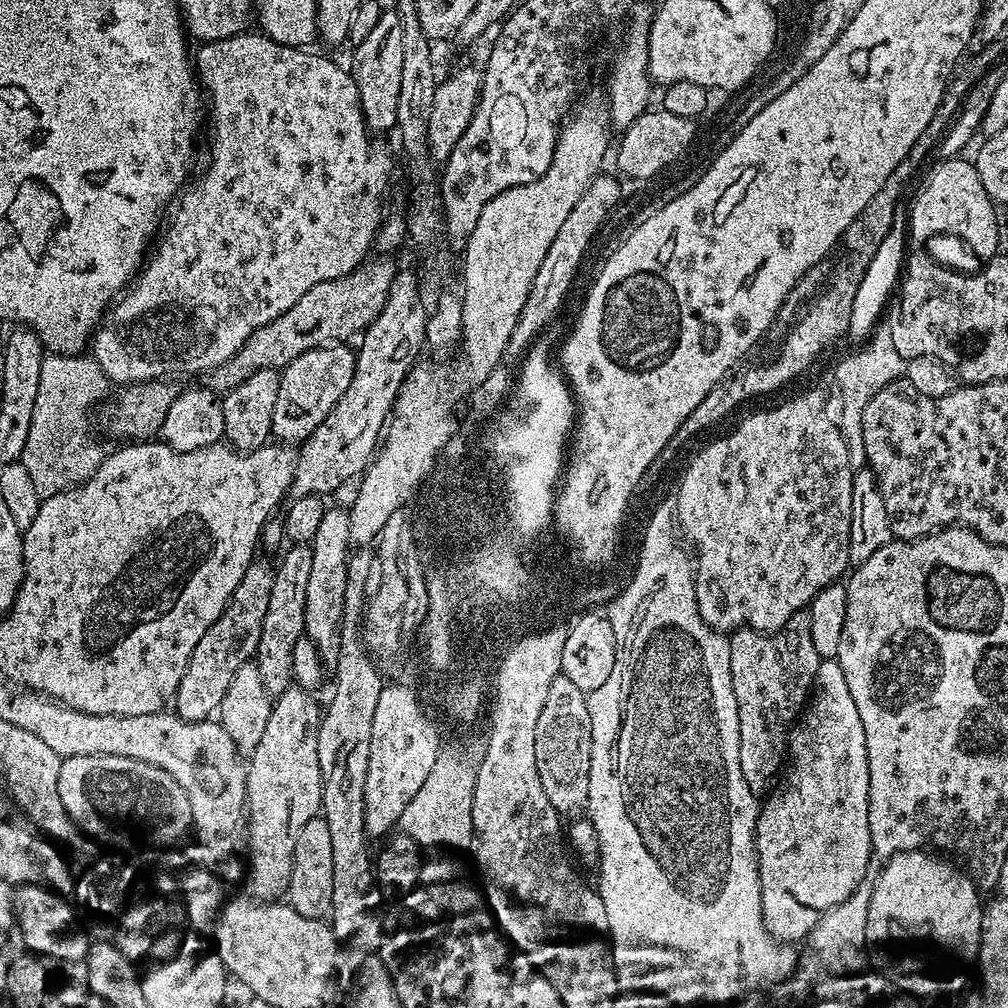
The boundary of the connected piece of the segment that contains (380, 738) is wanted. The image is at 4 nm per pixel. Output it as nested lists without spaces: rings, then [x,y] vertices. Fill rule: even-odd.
[[[385,683],[382,694],[378,694],[378,707],[374,710],[370,729],[370,766],[366,770],[366,830],[369,837],[387,837],[397,827],[402,812],[429,777],[441,747],[440,728],[428,717],[415,690],[408,684]]]

